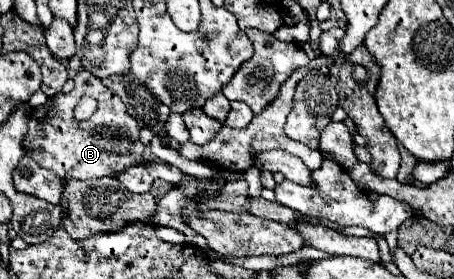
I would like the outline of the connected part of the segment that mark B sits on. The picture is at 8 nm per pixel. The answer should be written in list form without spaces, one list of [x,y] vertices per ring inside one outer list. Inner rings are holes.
[[[81,70],[75,76],[75,88],[71,92],[59,92],[47,98],[43,106],[31,110],[23,152],[41,168],[55,172],[61,180],[91,180],[107,176],[113,168],[129,168],[137,164],[137,156],[145,154],[145,146],[139,140],[139,126],[129,116],[125,104],[101,80],[97,80],[97,76]],[[83,96],[93,96],[97,100],[97,112],[89,120],[77,122],[73,110]]]

